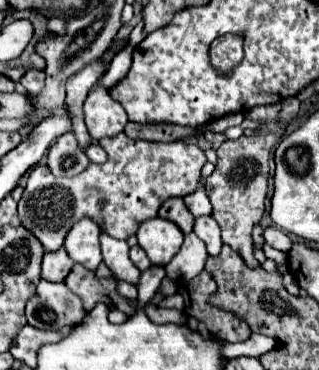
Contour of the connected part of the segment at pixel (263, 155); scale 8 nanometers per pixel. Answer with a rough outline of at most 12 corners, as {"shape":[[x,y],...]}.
{"shape":[[276,134],[218,148],[212,216],[250,268]]}

